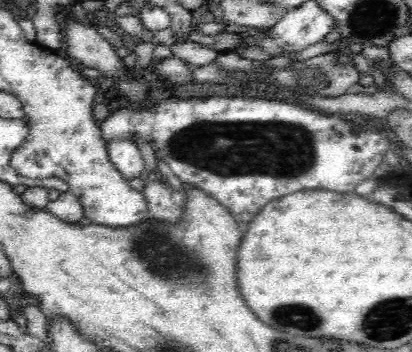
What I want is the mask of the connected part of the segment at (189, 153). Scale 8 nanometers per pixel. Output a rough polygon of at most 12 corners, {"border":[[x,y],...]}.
{"border":[[250,97],[164,99],[100,122],[147,139],[239,218],[354,190],[394,145]]}

